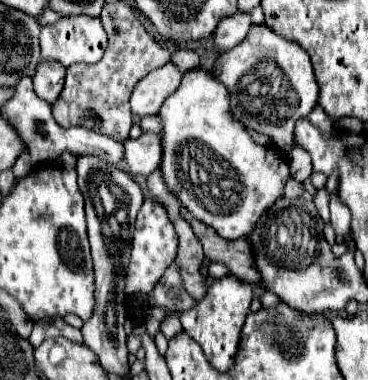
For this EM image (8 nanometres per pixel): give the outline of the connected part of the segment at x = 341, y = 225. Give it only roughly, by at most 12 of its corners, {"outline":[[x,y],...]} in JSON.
{"outline":[[336,193],[330,197],[330,215],[336,235],[348,237],[350,211]]}

